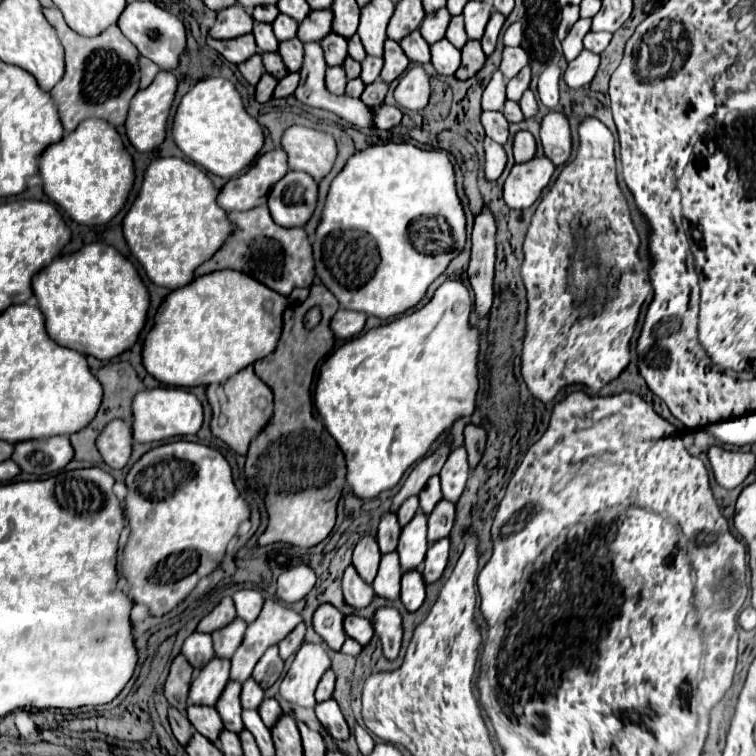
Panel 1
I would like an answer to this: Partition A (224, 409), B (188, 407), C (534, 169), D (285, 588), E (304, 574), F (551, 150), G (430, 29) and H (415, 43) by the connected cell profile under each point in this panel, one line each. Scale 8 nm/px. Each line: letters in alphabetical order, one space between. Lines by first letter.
A
B
C
D E
F
G
H

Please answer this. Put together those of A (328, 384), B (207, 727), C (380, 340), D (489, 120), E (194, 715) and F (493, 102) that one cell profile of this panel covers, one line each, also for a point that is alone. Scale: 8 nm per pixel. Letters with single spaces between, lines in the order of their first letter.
A C
B E
D
F

